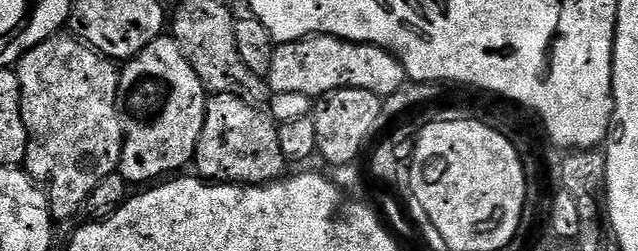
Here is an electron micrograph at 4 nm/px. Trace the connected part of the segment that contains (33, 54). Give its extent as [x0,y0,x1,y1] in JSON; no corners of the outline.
[18,35,124,218]

